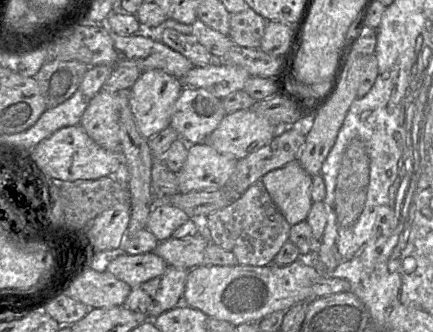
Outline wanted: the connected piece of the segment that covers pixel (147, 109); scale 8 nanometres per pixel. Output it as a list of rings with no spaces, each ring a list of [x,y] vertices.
[[[160,69],[142,71],[135,84],[129,89],[129,106],[140,133],[150,139],[170,125],[175,102],[180,96],[184,85],[180,78]]]

